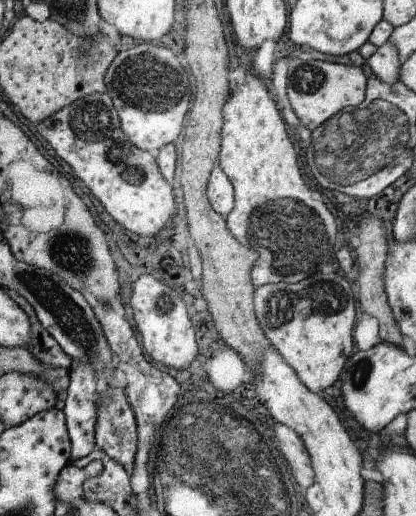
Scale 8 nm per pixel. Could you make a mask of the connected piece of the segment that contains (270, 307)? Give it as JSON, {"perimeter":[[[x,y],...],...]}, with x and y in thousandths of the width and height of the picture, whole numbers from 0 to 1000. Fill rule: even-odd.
{"perimeter":[[[726,545],[716,552],[639,552],[615,558],[611,564],[611,601],[623,630],[637,647],[637,653],[656,667],[656,672],[678,688],[678,694],[704,711],[714,723],[714,731],[750,758],[752,762],[772,762],[786,750],[800,748],[808,734],[817,731],[827,707],[837,707],[837,692],[851,676],[851,661],[846,661],[846,645],[851,645],[851,630],[856,630],[856,603],[851,603],[851,587],[841,583],[832,591],[832,599],[822,599],[817,607],[798,607],[798,610],[769,610],[769,607],[745,607],[736,610],[736,603],[712,614],[683,614],[688,599],[697,595],[697,579],[712,576],[716,560],[740,560],[750,552],[750,545]]]}

